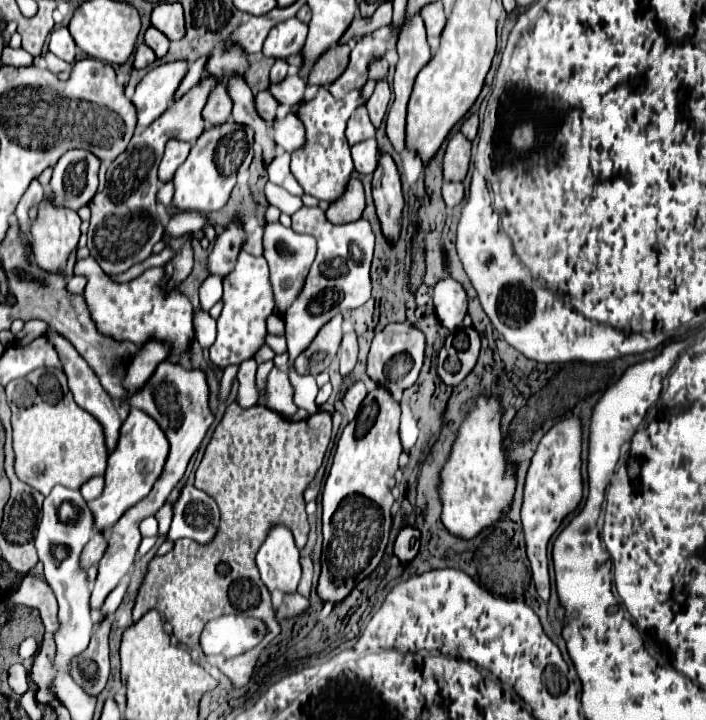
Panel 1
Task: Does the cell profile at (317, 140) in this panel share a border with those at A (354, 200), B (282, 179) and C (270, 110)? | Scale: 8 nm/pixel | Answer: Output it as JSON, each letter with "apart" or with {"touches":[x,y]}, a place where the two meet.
{"A":{"touches":[344,188]},"B":{"touches":[294,176]},"C":"apart"}

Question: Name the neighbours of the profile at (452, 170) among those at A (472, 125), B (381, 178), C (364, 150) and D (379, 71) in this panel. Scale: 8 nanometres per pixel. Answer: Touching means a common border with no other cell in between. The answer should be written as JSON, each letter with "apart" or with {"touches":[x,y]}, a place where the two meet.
{"A":{"touches":[464,136]},"B":"apart","C":"apart","D":"apart"}

